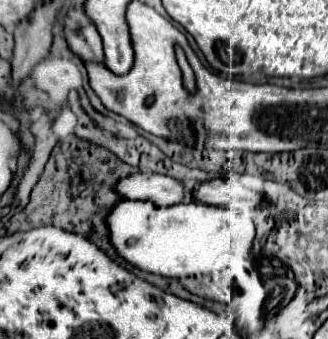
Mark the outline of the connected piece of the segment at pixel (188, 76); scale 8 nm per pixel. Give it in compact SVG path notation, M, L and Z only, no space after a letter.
M176 45L175 52L178 64L183 74L183 85L190 93L193 93L196 89L194 72L190 67L182 48Z

